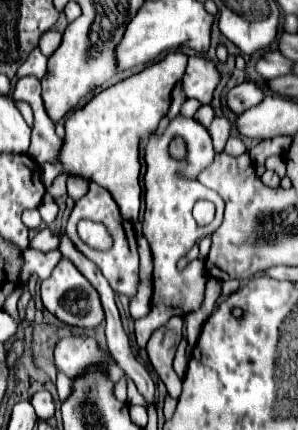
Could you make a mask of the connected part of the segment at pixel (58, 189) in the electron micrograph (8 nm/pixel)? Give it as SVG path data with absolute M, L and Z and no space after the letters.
M61 174L59 175L54 182L52 183L52 185L47 188L47 192L54 198L54 199L58 199L64 195L67 194L67 187L66 187L66 182L68 179L68 175L67 174Z

